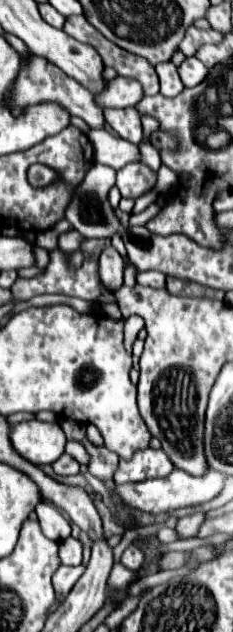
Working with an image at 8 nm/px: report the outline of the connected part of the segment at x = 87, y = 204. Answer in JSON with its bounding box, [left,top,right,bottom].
[66,163,128,239]

